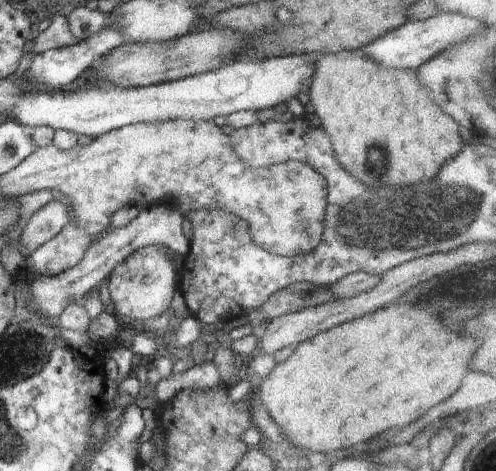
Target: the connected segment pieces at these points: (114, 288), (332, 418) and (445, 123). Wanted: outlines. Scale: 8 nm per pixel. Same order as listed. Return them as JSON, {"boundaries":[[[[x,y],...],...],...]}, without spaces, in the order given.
{"boundaries":[[[[162,246],[140,248],[112,270],[108,288],[114,313],[147,321],[169,310],[174,292],[178,288],[179,273],[174,260],[161,249]]],[[[398,304],[319,332],[301,342],[284,362],[276,363],[268,376],[257,379],[254,393],[294,446],[324,454],[368,440],[373,442],[372,438],[379,440],[384,432],[414,422],[426,410],[452,396],[460,388],[464,374],[470,371],[468,360],[476,348],[476,340],[460,338],[446,328],[446,324],[436,318],[434,308]]],[[[361,49],[318,55],[309,97],[309,112],[320,118],[320,127],[330,138],[334,158],[346,172],[362,180],[368,188],[410,186],[434,180],[440,168],[464,145],[458,134],[457,122],[436,106],[430,90],[424,82],[420,82],[415,71],[381,66],[368,59]]]]}

